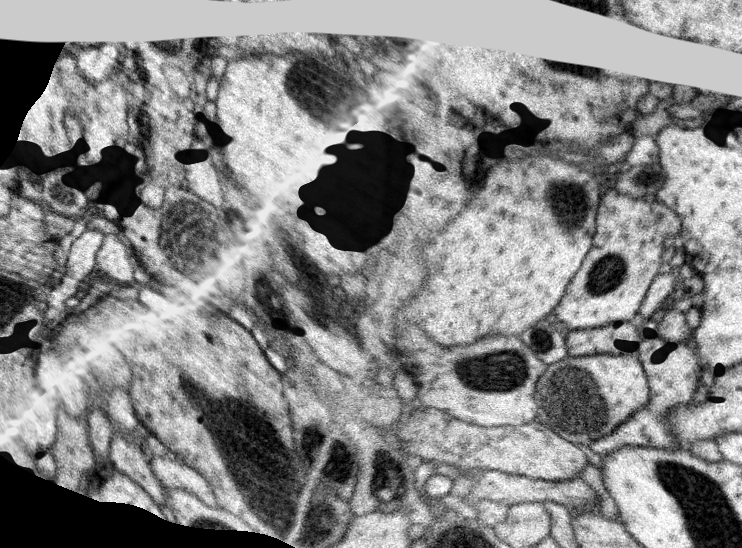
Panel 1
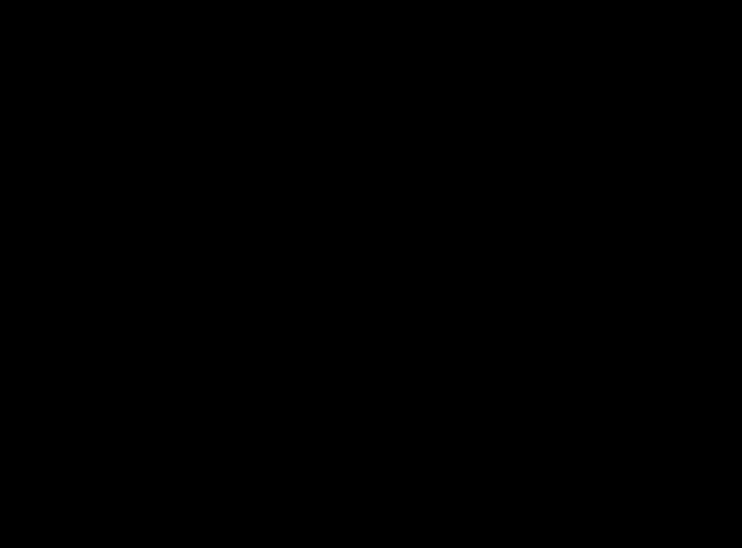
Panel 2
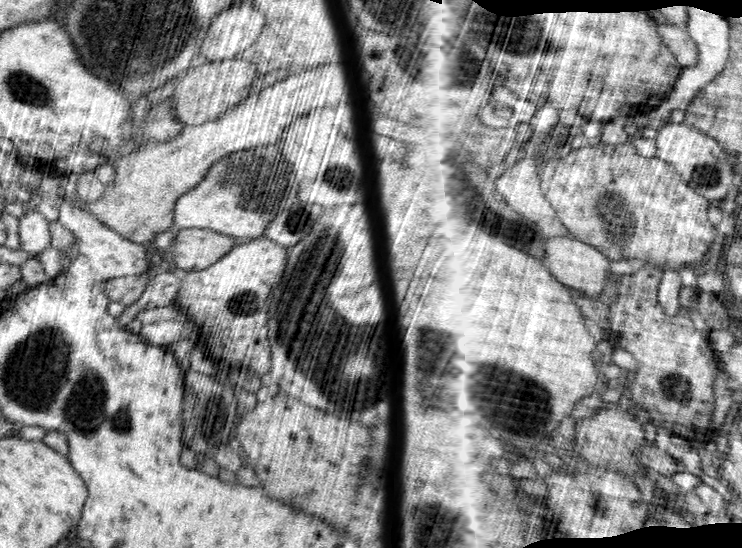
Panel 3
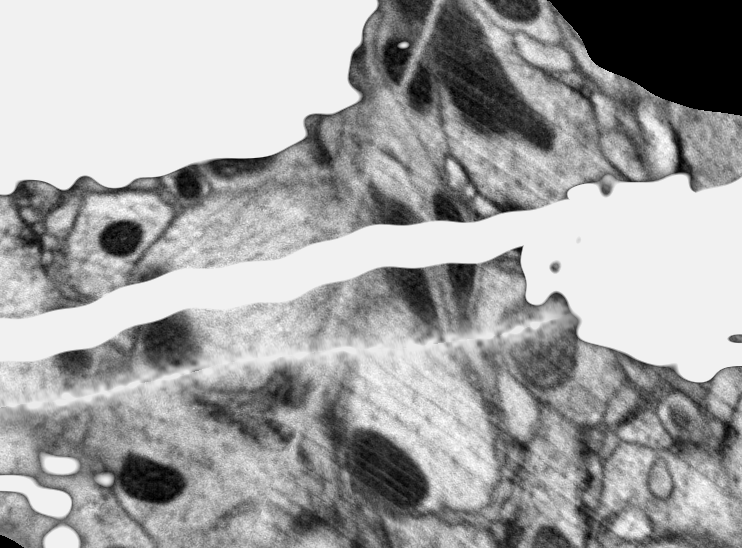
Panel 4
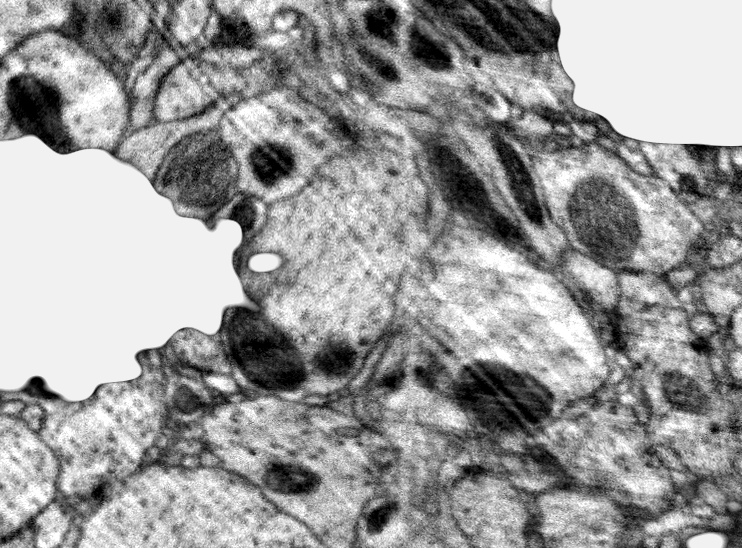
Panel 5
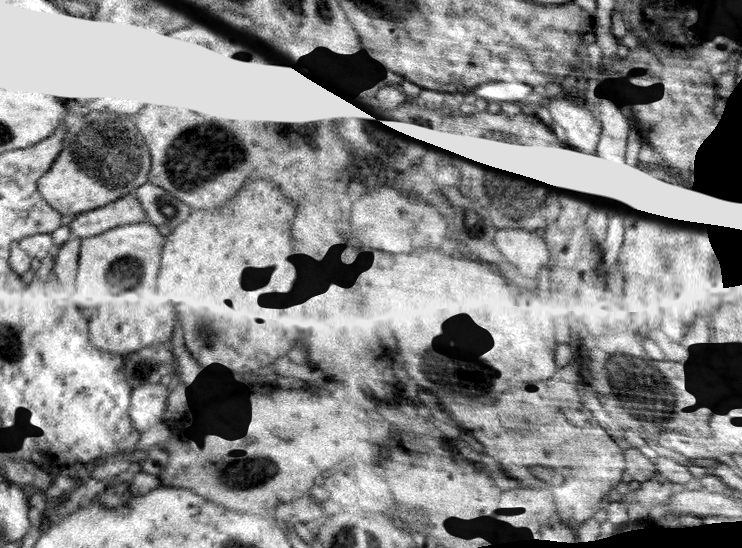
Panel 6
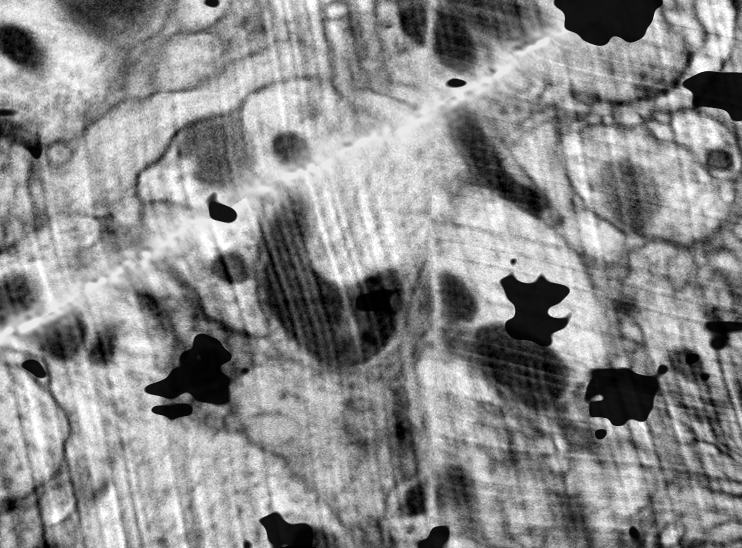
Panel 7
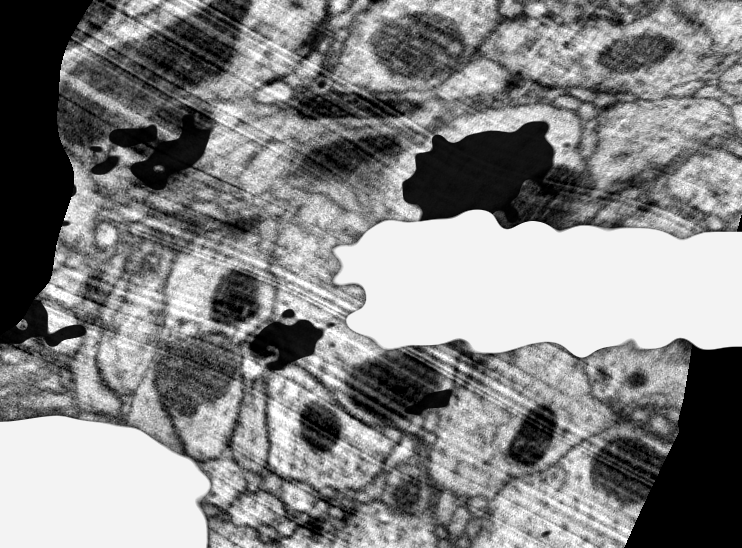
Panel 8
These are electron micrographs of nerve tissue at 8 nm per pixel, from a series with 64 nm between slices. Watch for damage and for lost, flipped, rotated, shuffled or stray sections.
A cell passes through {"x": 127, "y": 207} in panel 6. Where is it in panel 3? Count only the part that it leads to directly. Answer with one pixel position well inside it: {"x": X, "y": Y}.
{"x": 194, "y": 250}

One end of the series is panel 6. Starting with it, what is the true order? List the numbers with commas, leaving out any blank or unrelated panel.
6, 1, 4, 8, 5, 7, 3

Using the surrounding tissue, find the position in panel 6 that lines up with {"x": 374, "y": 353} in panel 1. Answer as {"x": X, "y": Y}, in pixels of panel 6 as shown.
{"x": 320, "y": 127}

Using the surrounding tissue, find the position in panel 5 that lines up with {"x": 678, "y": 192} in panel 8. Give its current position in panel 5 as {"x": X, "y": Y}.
{"x": 548, "y": 510}

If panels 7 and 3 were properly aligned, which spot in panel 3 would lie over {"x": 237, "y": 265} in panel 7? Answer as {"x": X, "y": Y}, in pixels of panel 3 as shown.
{"x": 253, "y": 301}

